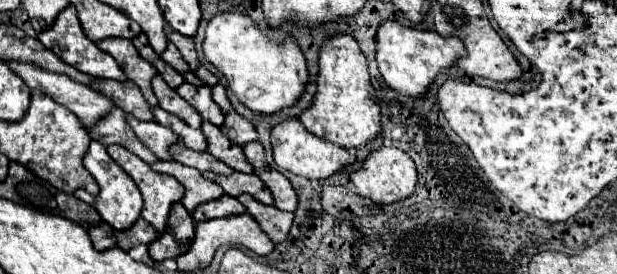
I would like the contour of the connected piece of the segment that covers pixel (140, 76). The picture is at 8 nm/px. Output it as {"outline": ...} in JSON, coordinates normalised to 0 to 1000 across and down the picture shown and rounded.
{"outline":[[[169,142],[156,164],[188,215],[188,230],[201,252],[207,288],[217,296],[227,318],[230,347],[237,354],[237,369],[246,391],[256,383],[256,361],[253,361],[253,347],[246,339],[246,318],[243,318],[243,296],[253,274],[253,252],[227,208],[227,193],[220,186],[220,172],[214,164],[211,142]]]}

